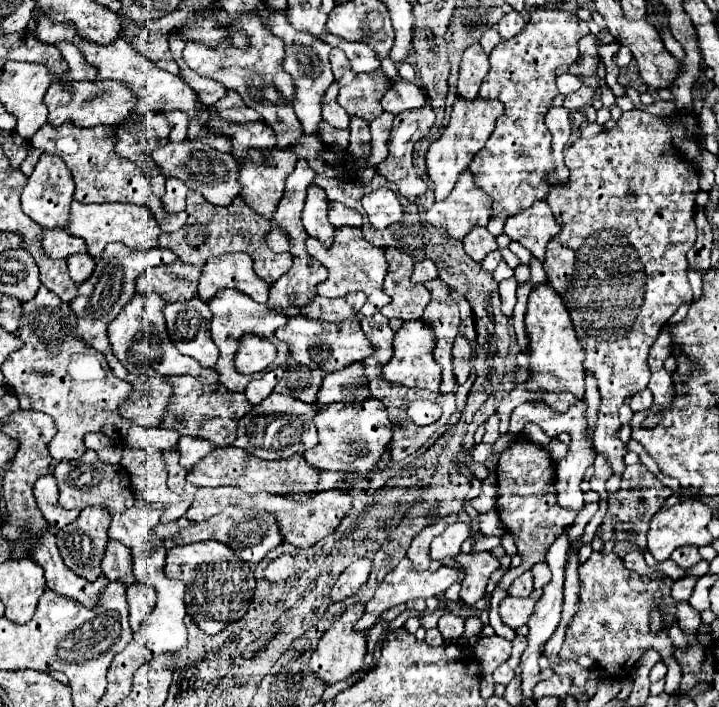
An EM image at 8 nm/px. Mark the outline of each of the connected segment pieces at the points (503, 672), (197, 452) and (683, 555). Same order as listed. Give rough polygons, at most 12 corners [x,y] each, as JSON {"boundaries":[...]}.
{"boundaries":[[[506,662],[494,670],[494,682],[504,686],[512,680],[514,672]],[[206,438],[178,440],[180,464],[192,470],[216,446]],[[680,546],[672,552],[680,568],[688,570],[702,558],[698,546]]]}

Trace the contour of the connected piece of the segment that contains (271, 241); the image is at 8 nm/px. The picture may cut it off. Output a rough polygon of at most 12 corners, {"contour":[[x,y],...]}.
{"contour":[[272,224],[268,246],[274,252],[286,252],[288,240],[278,226]]}

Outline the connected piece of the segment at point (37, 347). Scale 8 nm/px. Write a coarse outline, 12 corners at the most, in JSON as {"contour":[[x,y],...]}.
{"contour":[[40,286],[22,304],[24,348],[2,364],[20,406],[58,432],[56,462],[82,436],[120,442],[132,384],[80,340],[70,304]]}

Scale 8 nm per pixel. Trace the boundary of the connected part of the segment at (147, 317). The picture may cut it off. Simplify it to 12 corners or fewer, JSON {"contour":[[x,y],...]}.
{"contour":[[136,292],[108,324],[128,372],[156,368],[216,384],[168,338],[158,294]]}

